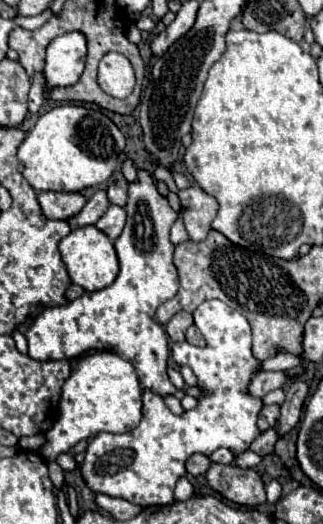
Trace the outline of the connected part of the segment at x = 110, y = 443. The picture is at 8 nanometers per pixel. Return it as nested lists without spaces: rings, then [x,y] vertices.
[[[206,300],[202,302],[196,312],[194,318],[218,318],[224,320],[224,336],[218,334],[218,338],[212,338],[206,342],[204,348],[198,346],[190,346],[188,342],[176,342],[172,344],[172,358],[178,364],[186,364],[192,368],[192,372],[198,376],[198,388],[202,390],[202,394],[198,396],[198,406],[192,410],[182,412],[180,416],[172,414],[163,398],[150,390],[143,391],[142,394],[142,420],[140,424],[124,434],[108,434],[102,432],[98,436],[94,436],[94,440],[88,444],[86,448],[86,458],[80,466],[82,478],[86,482],[86,486],[92,492],[102,492],[108,496],[116,496],[116,498],[124,498],[132,504],[138,504],[142,508],[146,506],[168,506],[170,502],[174,502],[174,486],[178,482],[178,478],[186,476],[184,470],[184,462],[200,452],[210,456],[216,448],[228,448],[234,456],[246,452],[250,448],[250,444],[258,438],[260,430],[256,426],[258,414],[262,410],[262,400],[252,396],[248,392],[248,386],[252,382],[252,378],[260,372],[262,362],[254,358],[252,354],[252,332],[250,332],[250,324],[248,320],[238,314],[234,308],[226,306],[222,300]]]

